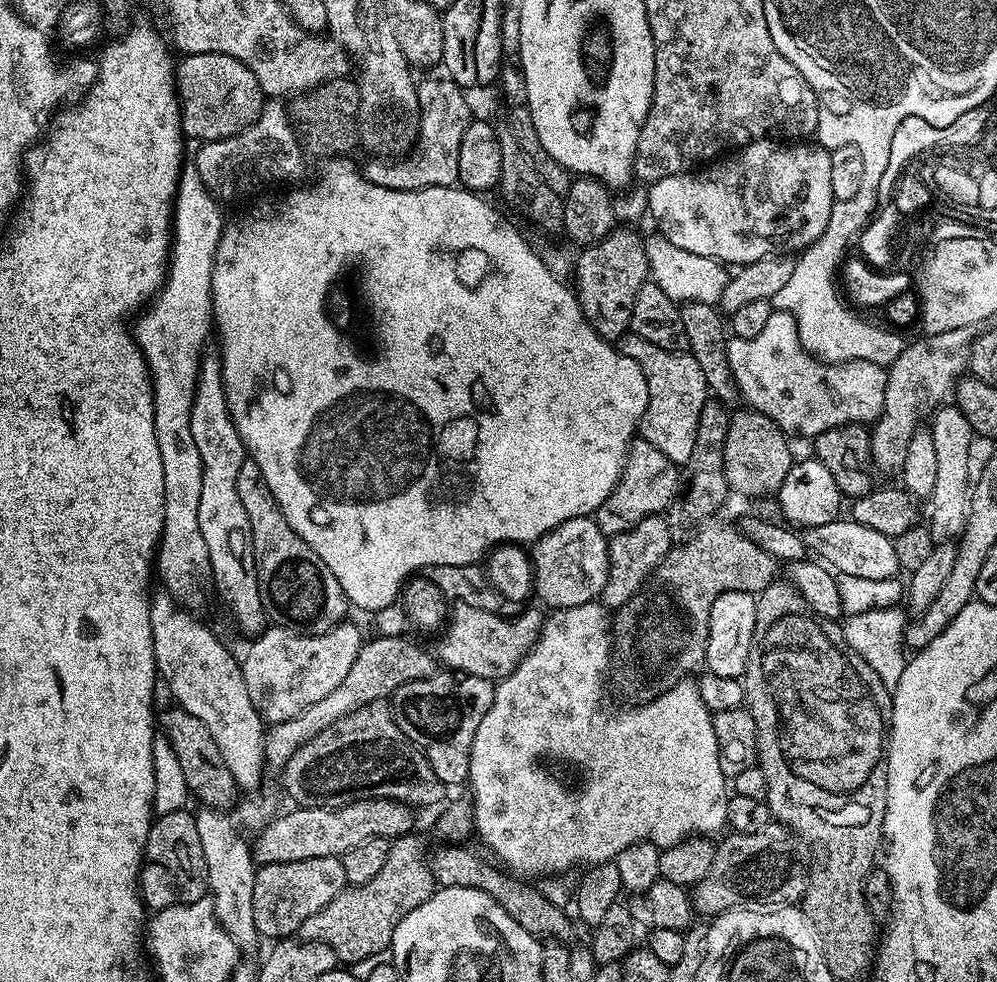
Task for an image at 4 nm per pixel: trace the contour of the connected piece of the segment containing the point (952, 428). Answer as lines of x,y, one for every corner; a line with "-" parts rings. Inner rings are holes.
954,404
948,405
938,408
940,410
935,414
929,427
931,442
934,444
937,471
933,492
928,499
930,516
926,520
926,526
930,530
932,540
936,543
949,543
957,539
964,529
972,485
970,454
974,433
970,422
960,408

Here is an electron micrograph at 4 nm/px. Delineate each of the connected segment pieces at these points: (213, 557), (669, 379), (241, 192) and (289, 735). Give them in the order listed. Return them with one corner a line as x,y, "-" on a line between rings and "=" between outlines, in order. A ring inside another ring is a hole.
212,350
205,351
200,357
190,430
204,463
202,498
198,502
198,526
202,526
202,538
206,538
210,572
214,580
216,576
220,583
220,596
228,603
241,630
255,638
266,627
266,613
260,597
260,583
256,577
256,551
252,549
252,531
246,510
242,510
242,502
238,502
238,470
242,470
246,453
242,438
232,421
220,357
=
635,334
621,336
618,347
622,354
626,354
626,358
634,358
634,362
638,362
648,383
648,405
640,420
639,435
646,442
650,442
650,446
658,446
658,450
662,450
662,454
666,454
670,462
678,466
687,466
690,454
694,454
694,438
698,434
698,414
702,414
702,406
710,399
706,374
702,374
702,366
698,366
698,362
687,351
662,350
654,346
654,342
646,342
646,338
=
268,102
260,116
238,134
224,140
201,143
194,163
208,191
221,202
248,196
267,184
280,184
283,180
296,180
304,172
306,152
301,137
294,127
289,109
280,102
=
377,635
376,640
361,643
358,658
354,658
354,666
350,666
350,674
322,698
322,702
314,702
302,714
298,714
292,720
287,720
281,724
271,725
267,729
264,737
264,759
269,769
283,769
286,762
310,738
322,734
322,730
331,728
334,722
338,722
351,712
364,708
372,704
375,700
384,700
391,697
393,692
398,690
398,686
406,686
406,682
415,680
425,680
437,675
438,660
424,648
419,648
416,644
404,640
403,635
382,636

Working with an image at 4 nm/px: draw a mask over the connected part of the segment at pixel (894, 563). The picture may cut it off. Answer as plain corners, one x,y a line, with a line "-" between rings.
838,518
834,522
826,522
826,526
803,529
802,535
804,545
809,548
809,551
839,575
854,574
855,577
859,578
890,580
901,571
898,554
894,554
893,537
886,534
878,534
878,530
870,530
870,526
862,526
850,518

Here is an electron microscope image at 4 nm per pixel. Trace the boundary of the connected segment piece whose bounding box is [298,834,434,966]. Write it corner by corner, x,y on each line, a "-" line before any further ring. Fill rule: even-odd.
416,834
393,839
392,849
390,854
386,854
382,870
378,870
370,882
345,887
326,907
318,910
318,914
310,914
310,918
302,922
299,939
330,945
337,961
348,966
356,966
352,964
359,960
371,961
376,958
371,956
392,948
398,922
402,922
410,910
422,906
422,902
426,902
433,891
432,865
426,848
424,852

